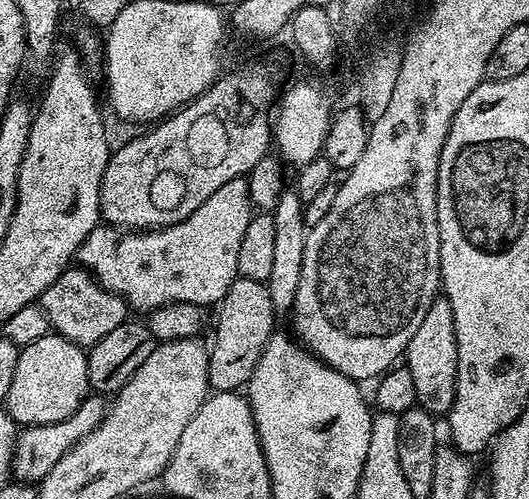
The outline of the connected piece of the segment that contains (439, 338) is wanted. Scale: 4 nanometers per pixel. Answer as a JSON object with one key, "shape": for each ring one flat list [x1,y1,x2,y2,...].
{"shape":[[436,297,421,325,413,332,405,352,405,365,413,377,415,401,423,410,436,417,446,416,455,400,457,385,457,333,453,321,451,302]]}

